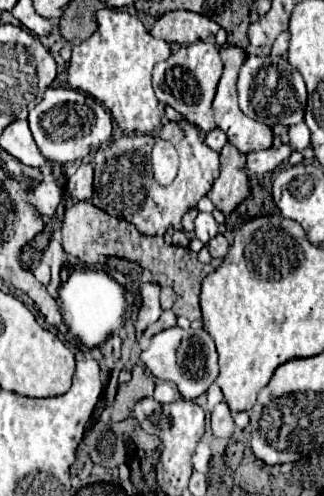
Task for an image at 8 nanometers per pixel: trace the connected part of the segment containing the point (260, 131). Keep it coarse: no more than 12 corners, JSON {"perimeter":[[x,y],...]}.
{"perimeter":[[220,47],[224,73],[212,103],[216,125],[242,153],[270,149],[272,129],[238,107],[236,79],[246,59]]}

